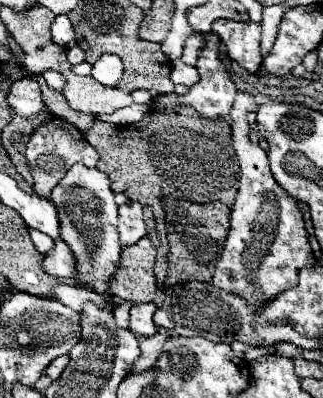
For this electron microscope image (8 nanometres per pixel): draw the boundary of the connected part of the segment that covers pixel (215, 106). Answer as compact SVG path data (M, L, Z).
M199 33L205 39L205 47L199 51L199 59L197 59L197 71L199 71L199 81L189 89L189 93L185 95L177 95L170 93L157 97L155 99L153 109L159 111L175 111L181 105L191 105L193 109L197 109L197 113L201 113L203 117L209 119L217 119L217 117L227 117L233 101L235 101L235 81L231 77L231 73L227 71L223 59L221 59L221 51L219 51L219 35L215 33Z

